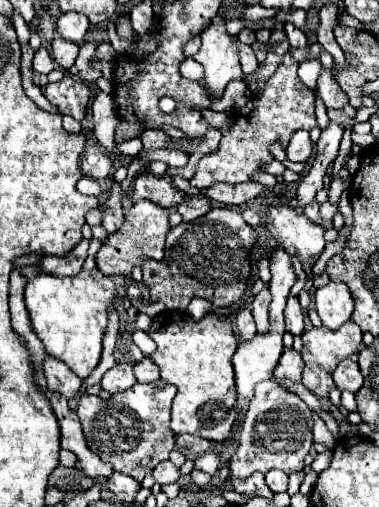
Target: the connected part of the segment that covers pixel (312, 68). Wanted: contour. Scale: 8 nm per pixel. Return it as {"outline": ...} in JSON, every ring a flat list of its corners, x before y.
{"outline":[[309,59,299,65,299,79,309,89,315,89,315,85,317,85,317,59]]}

